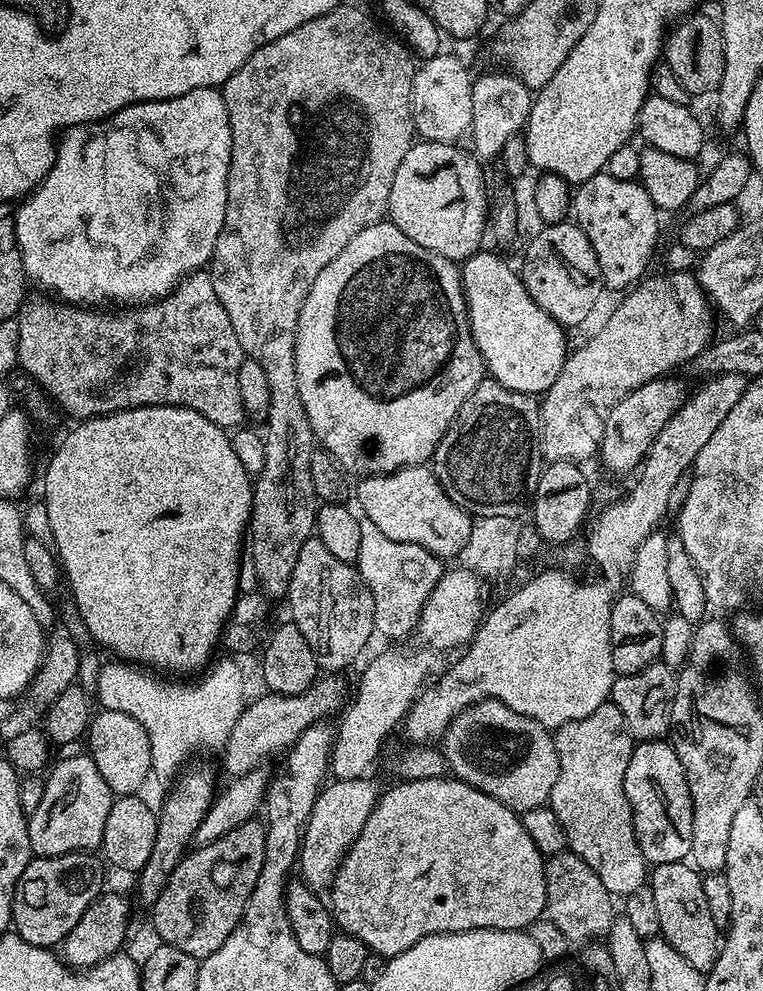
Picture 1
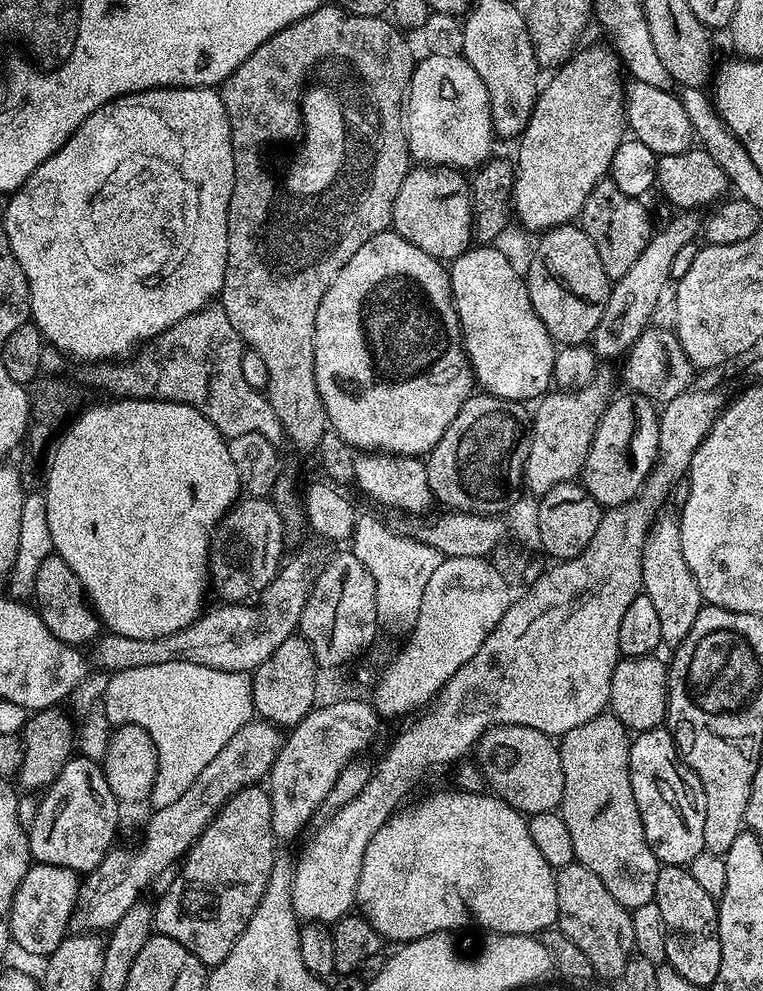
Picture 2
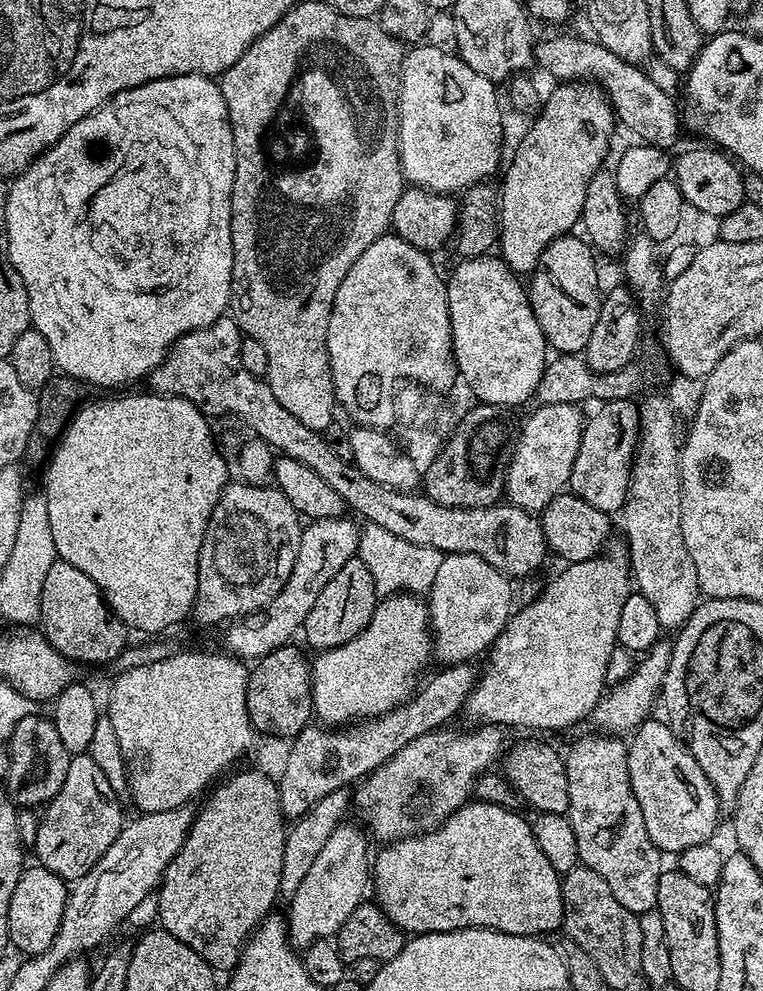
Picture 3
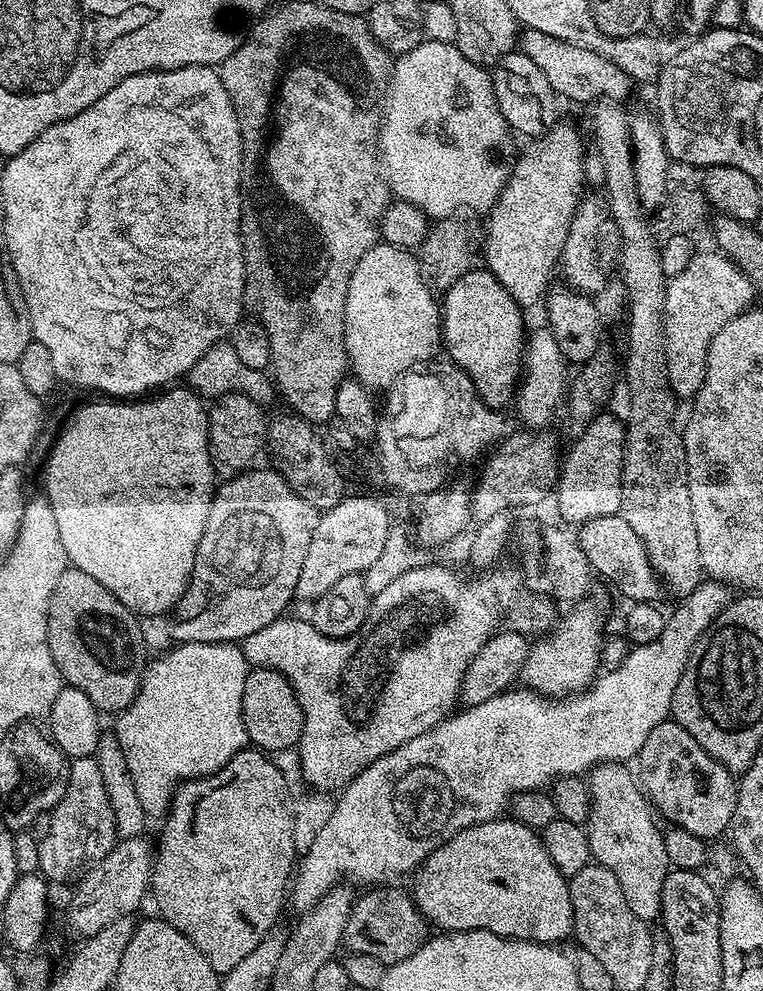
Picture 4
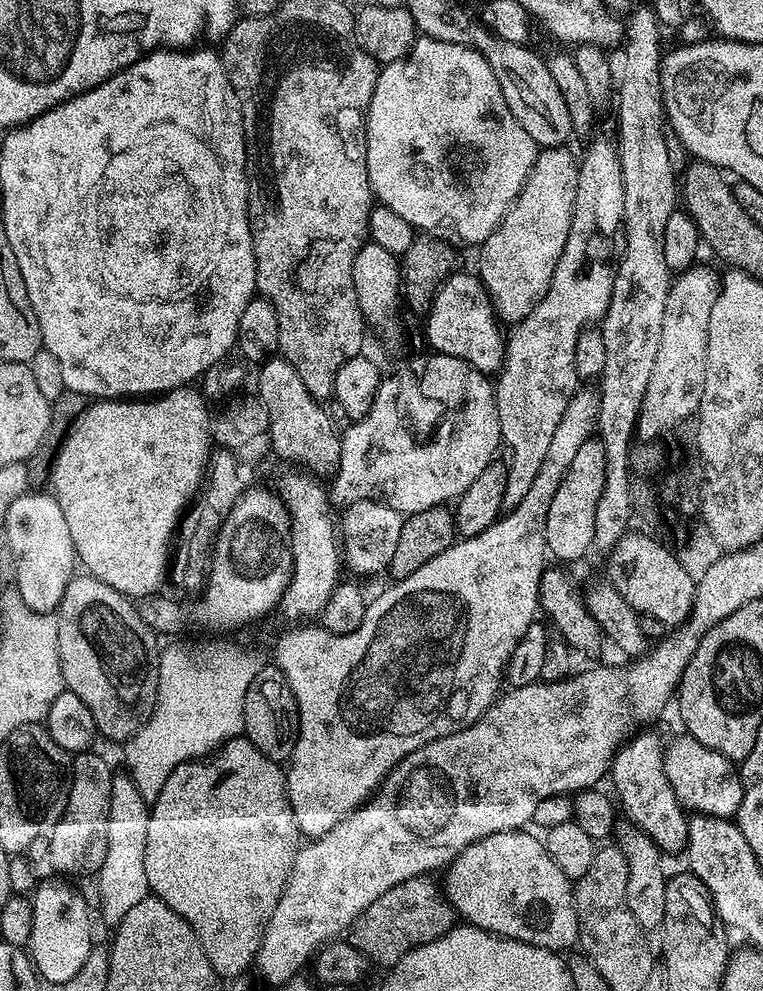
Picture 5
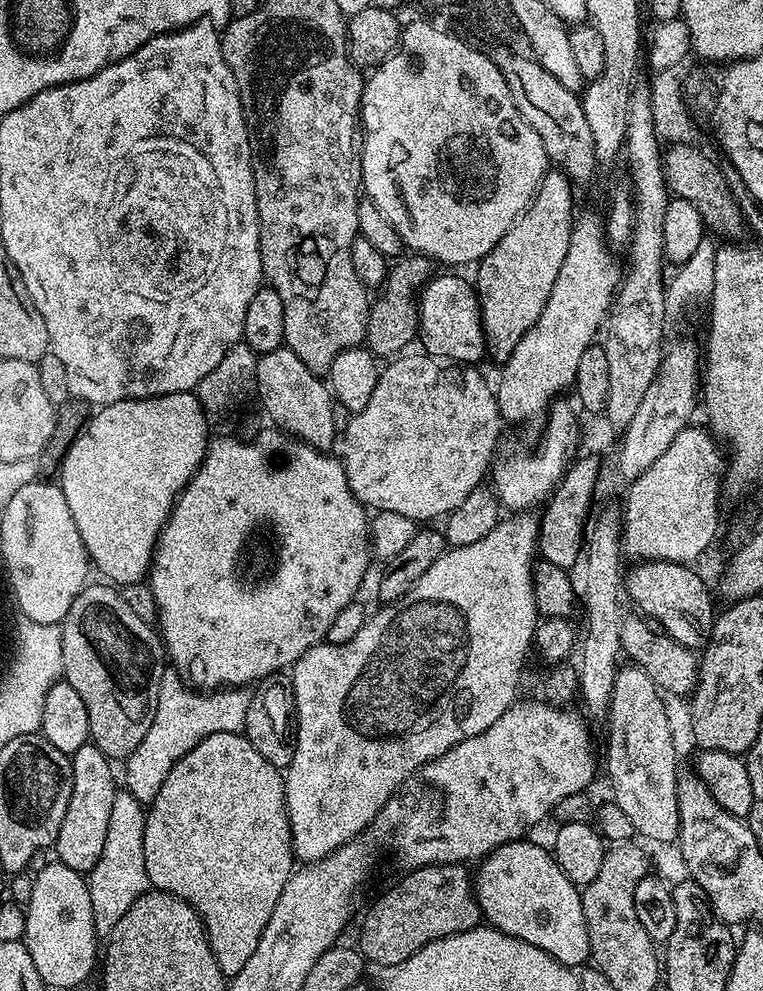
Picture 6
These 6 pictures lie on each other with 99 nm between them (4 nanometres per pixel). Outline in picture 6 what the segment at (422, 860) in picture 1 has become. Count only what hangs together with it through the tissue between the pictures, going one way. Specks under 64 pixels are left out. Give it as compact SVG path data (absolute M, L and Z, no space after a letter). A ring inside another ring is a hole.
M528 838L511 840L479 861L480 869L474 872L474 891L476 900L480 903L481 917L499 932L505 932L507 936L513 936L522 942L530 942L530 946L538 946L538 950L546 950L546 954L550 954L550 958L559 964L573 970L579 969L589 963L592 955L586 918L582 914L581 889L572 884L566 874L562 874L556 864L556 857L545 845L543 848L530 841Z

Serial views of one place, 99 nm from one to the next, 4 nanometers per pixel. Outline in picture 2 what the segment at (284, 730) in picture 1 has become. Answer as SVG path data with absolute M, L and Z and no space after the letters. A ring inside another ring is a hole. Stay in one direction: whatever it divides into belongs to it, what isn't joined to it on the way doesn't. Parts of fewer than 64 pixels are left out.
M253 718L246 726L242 726L242 730L238 730L238 734L234 734L234 738L230 738L230 742L222 746L222 750L218 750L218 755L206 765L206 770L202 770L202 774L194 778L190 790L184 791L182 798L177 798L175 802L170 802L170 806L162 806L151 813L153 816L149 818L148 825L144 828L144 841L133 852L127 852L126 849L120 848L121 846L113 847L104 855L100 865L83 877L80 893L72 911L71 927L80 934L96 934L101 931L99 928L111 930L118 922L118 918L122 918L122 914L126 914L126 910L130 910L130 906L136 904L141 897L142 888L147 889L155 876L158 876L170 862L180 860L191 852L192 845L208 829L208 823L222 811L224 803L231 796L238 794L243 788L259 785L267 777L281 743L281 729L266 720Z

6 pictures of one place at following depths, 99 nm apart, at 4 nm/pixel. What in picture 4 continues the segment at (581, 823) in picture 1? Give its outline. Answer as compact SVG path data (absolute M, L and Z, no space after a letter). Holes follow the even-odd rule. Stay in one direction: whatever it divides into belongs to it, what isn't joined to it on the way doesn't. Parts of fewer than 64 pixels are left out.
M627 763L598 764L586 776L586 787L592 799L592 809L586 821L586 831L592 860L606 866L618 878L626 902L638 918L652 922L660 915L662 882L670 865L666 858L664 832L652 821L654 809L644 795L637 777Z

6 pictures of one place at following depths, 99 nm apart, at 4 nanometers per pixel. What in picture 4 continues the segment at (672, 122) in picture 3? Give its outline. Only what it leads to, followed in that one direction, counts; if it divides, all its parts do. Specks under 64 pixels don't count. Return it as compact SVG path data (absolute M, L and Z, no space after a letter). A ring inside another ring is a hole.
M524 28L519 33L518 50L546 74L546 82L555 90L557 97L577 100L587 105L601 98L605 100L627 101L627 96L634 89L634 82L614 62L602 58L594 50L584 50L582 46L574 46L570 42L562 42L550 34L542 34L542 30Z

